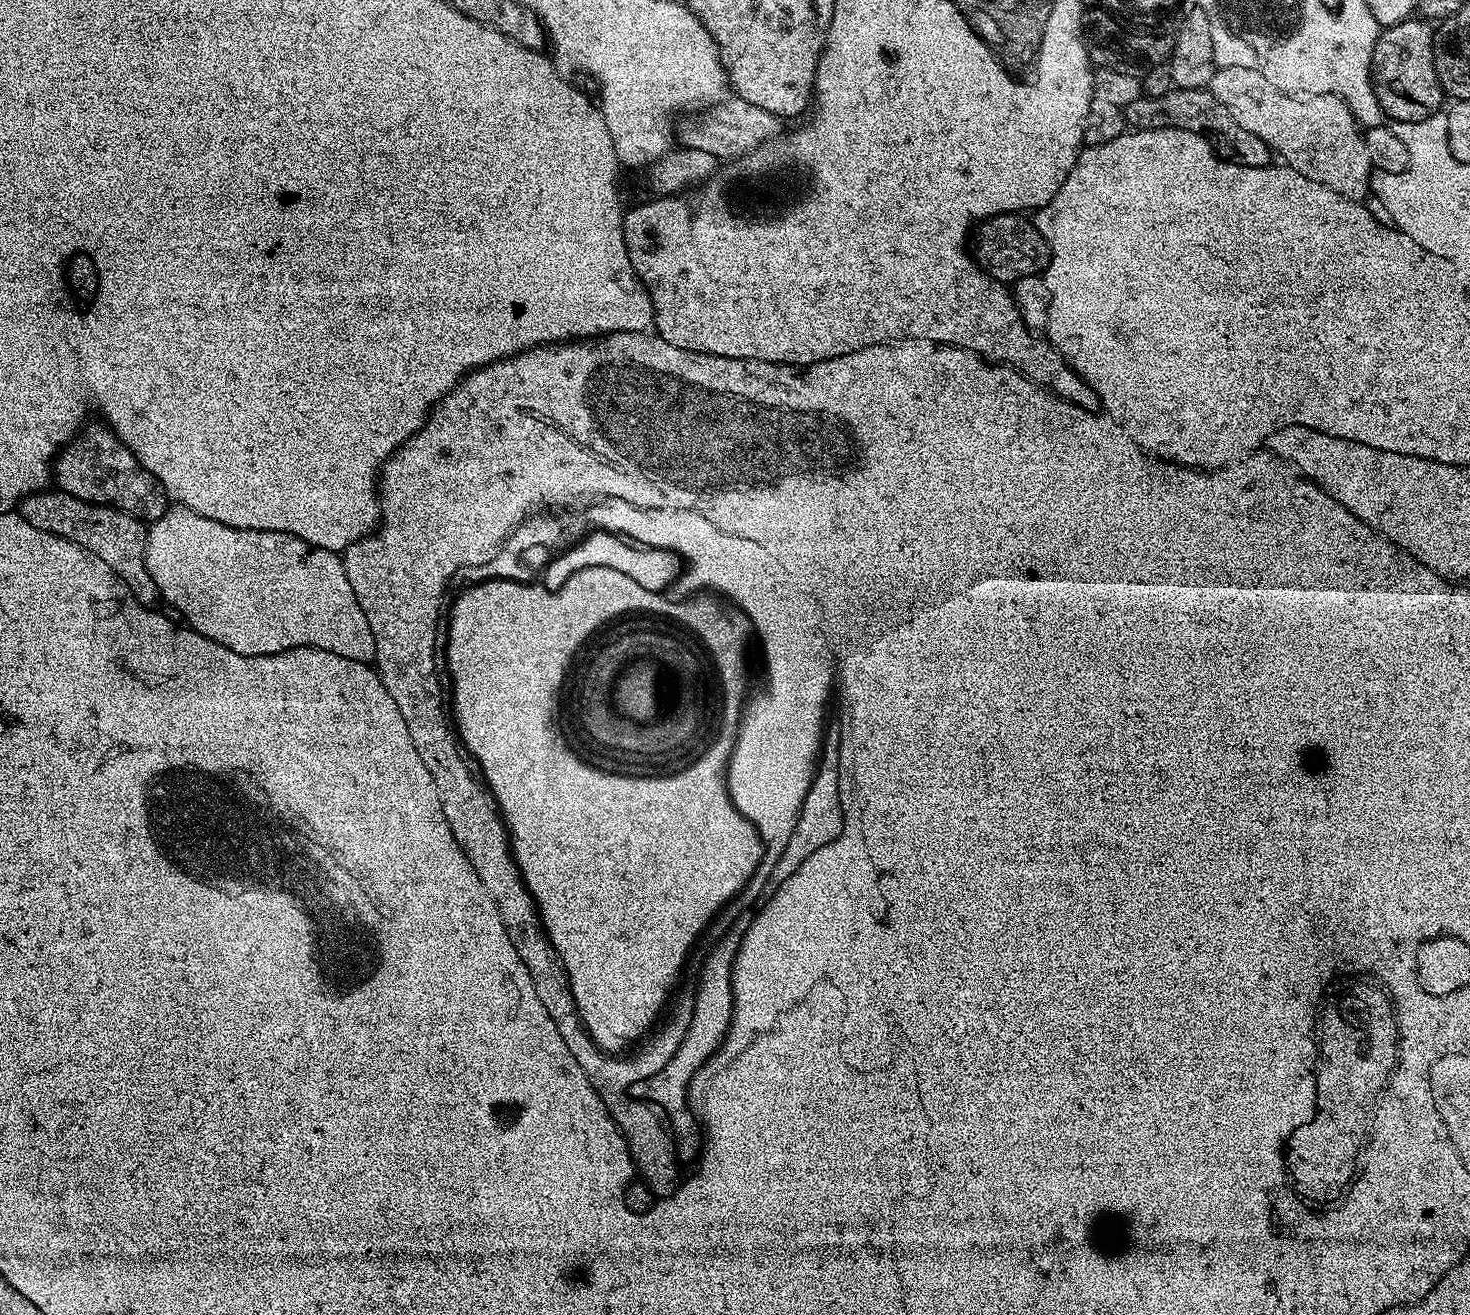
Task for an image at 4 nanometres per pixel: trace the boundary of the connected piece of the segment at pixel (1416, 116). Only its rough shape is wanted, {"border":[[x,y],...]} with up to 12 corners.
{"border":[[1433,25],[1385,27],[1372,84],[1389,121],[1441,111]]}

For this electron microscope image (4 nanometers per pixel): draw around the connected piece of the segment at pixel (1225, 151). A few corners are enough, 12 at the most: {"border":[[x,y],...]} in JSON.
{"border":[[1208,88],[1140,95],[1123,108],[1132,130],[1177,128],[1219,155],[1266,168],[1274,153]]}

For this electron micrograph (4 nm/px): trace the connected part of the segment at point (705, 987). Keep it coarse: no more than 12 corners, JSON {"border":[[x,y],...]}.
{"border":[[743,937],[709,947],[692,1032],[660,1076],[636,1088],[660,1100],[692,1156],[700,1136],[684,1084],[728,1024],[728,977]]}

